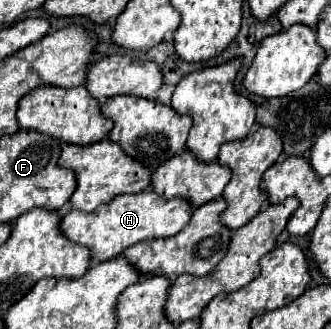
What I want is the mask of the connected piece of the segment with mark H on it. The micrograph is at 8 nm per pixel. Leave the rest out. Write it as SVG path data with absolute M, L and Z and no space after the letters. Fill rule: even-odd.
M146 189L134 195L116 195L110 203L98 207L98 211L92 213L70 211L62 217L60 231L68 241L88 247L90 259L94 263L102 263L118 257L126 247L134 243L176 235L190 221L190 215L192 207L186 201L182 199L166 201L160 195L154 195L154 191Z

